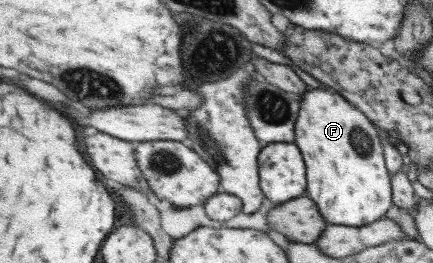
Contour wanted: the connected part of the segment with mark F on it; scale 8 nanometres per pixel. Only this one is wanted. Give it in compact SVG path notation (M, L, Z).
M326 88L308 89L302 98L294 121L294 144L305 166L305 195L314 202L326 225L364 226L380 220L392 206L389 172L383 161L383 149L376 128L368 118L350 106L340 94Z

